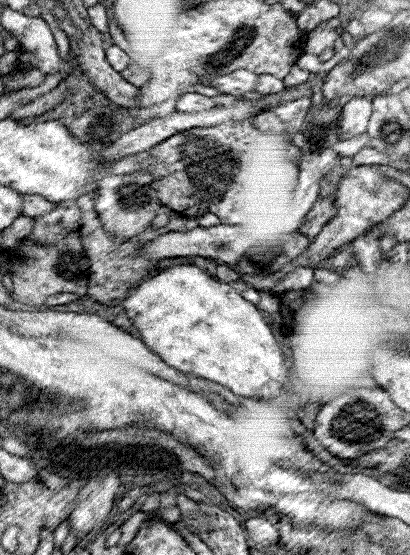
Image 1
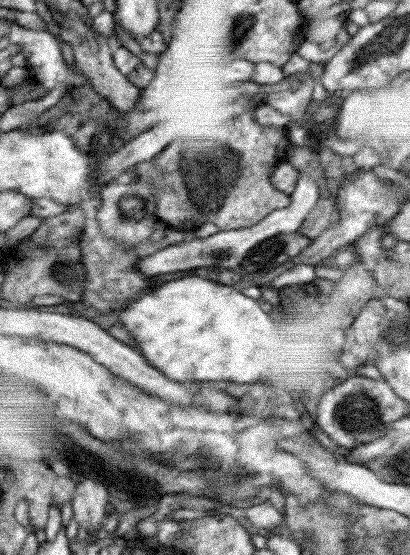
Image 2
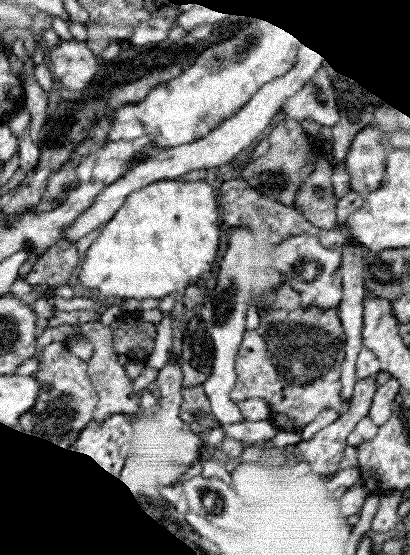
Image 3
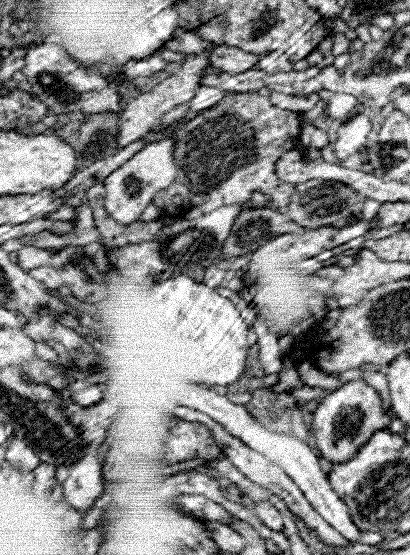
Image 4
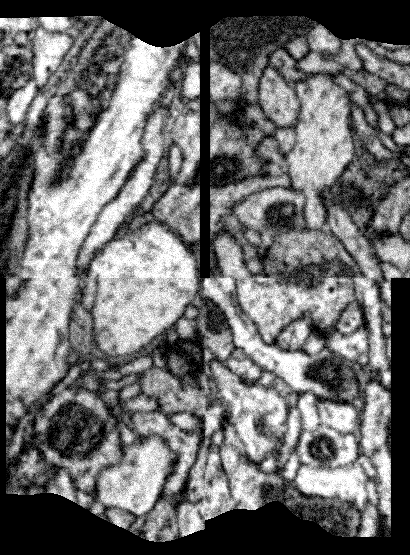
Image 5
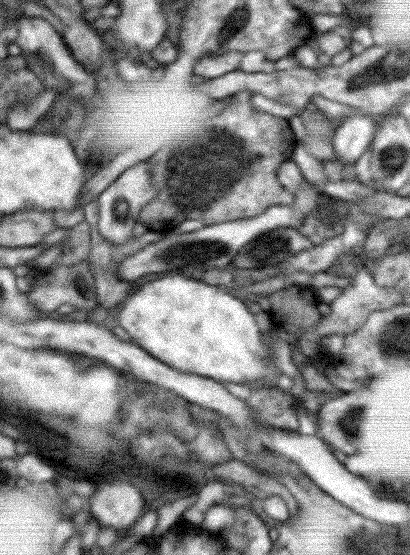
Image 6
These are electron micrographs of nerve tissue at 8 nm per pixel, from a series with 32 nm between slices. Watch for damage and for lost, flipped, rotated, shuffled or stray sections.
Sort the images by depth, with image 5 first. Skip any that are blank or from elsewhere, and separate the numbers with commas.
5, 1, 2, 3, 6, 4

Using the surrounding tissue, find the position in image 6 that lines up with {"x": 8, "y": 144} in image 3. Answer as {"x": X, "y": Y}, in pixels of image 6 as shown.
{"x": 213, "y": 516}

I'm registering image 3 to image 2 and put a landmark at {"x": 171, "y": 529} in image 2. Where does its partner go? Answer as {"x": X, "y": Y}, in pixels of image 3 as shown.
{"x": 6, "y": 144}

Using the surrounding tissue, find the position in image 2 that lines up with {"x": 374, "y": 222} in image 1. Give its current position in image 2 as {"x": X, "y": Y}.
{"x": 373, "y": 225}

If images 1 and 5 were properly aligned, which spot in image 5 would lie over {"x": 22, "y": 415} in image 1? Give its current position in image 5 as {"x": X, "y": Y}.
{"x": 65, "y": 111}

